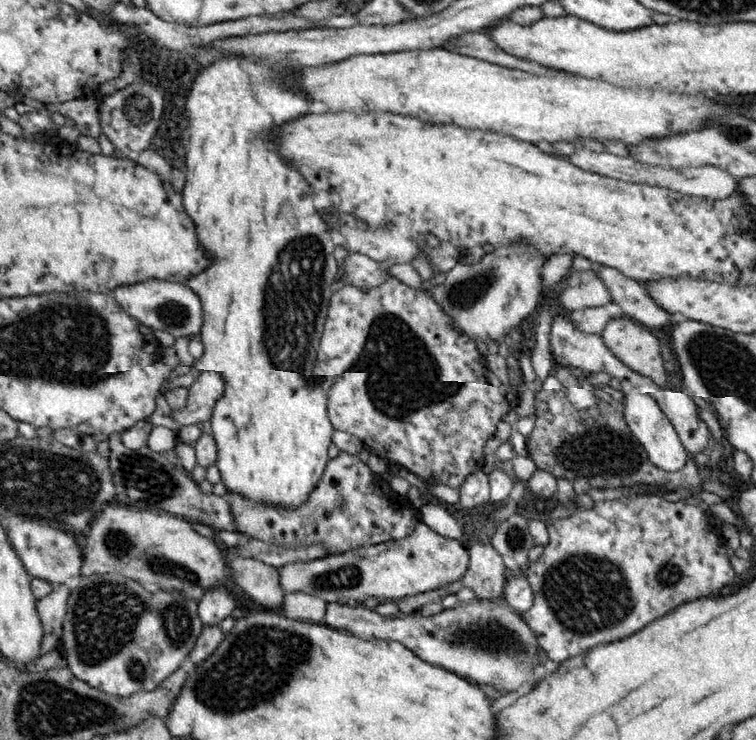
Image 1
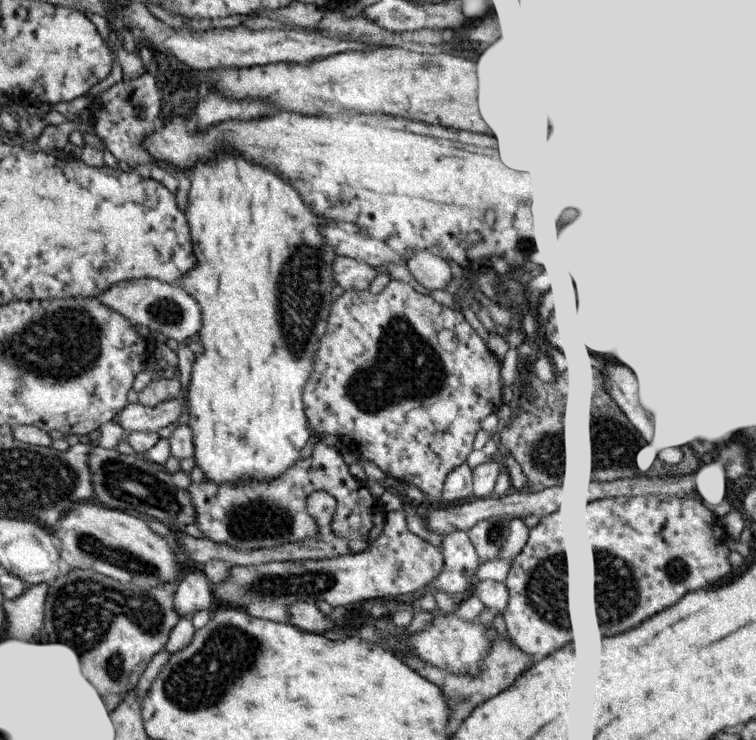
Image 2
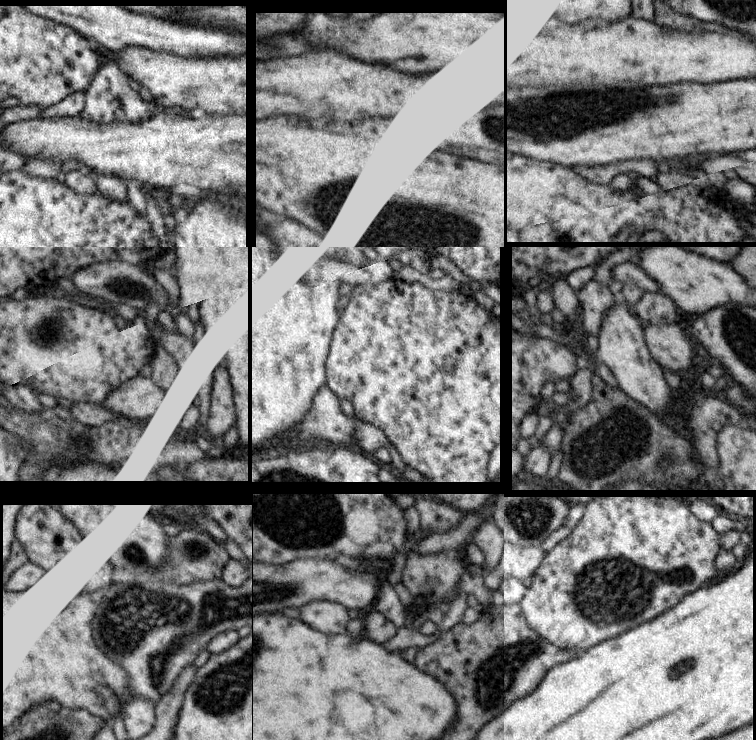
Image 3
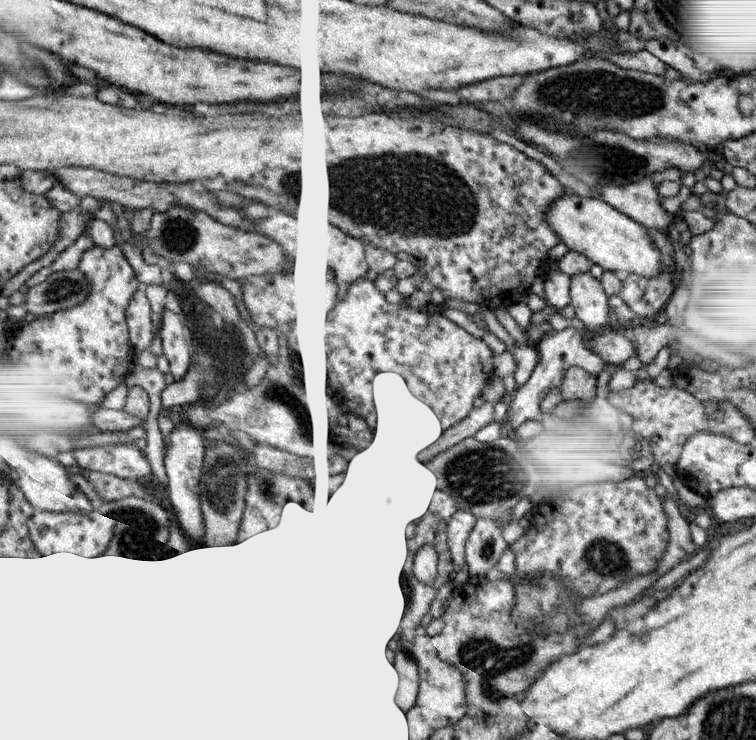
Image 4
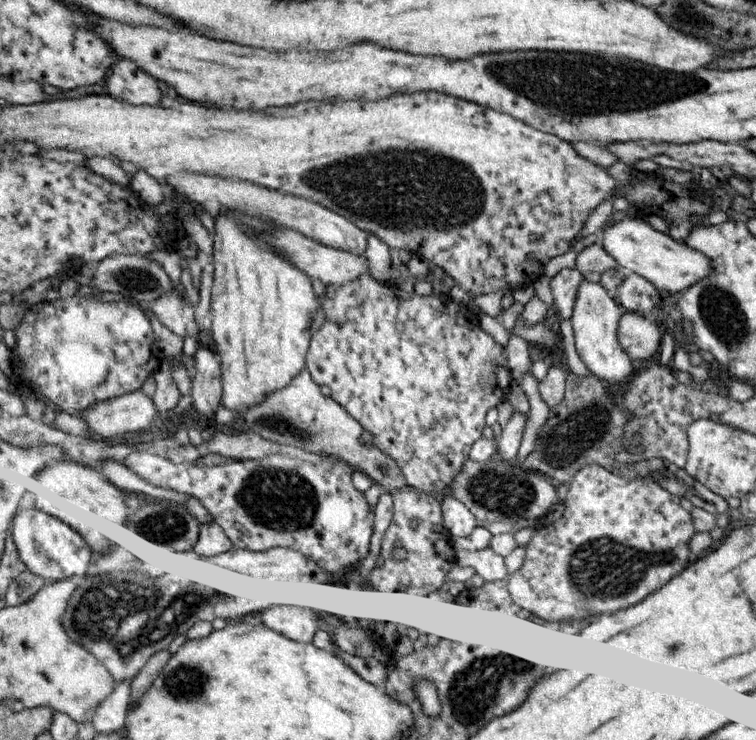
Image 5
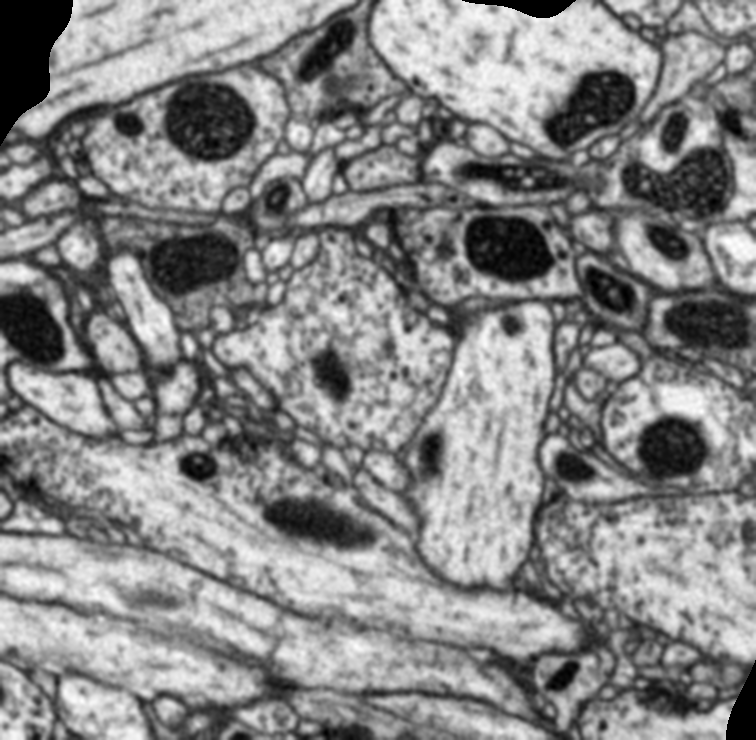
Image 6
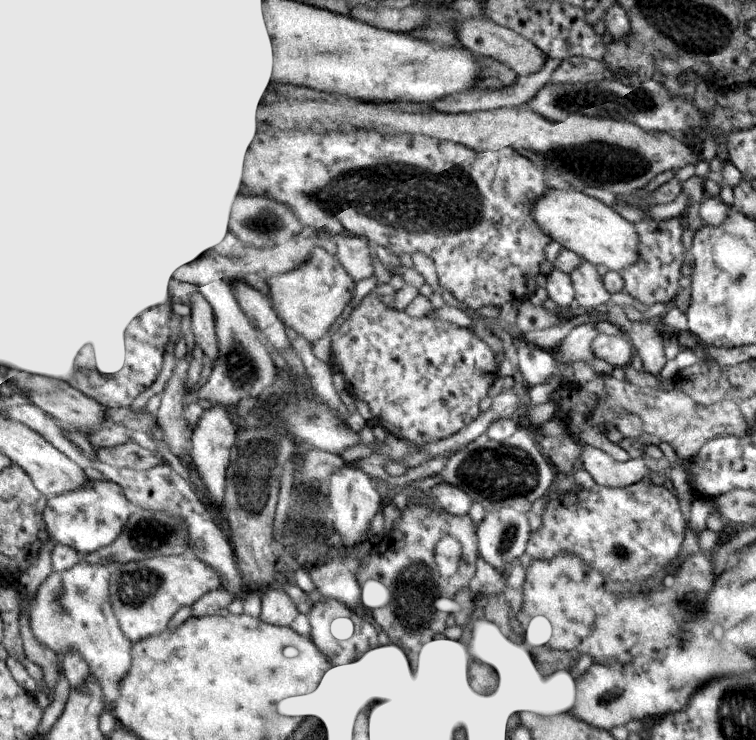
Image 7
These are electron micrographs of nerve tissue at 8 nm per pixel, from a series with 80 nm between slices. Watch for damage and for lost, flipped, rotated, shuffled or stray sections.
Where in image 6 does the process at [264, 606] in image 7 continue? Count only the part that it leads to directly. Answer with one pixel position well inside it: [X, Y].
[486, 140]

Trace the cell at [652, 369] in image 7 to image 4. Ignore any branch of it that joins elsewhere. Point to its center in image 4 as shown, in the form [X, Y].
[648, 339]

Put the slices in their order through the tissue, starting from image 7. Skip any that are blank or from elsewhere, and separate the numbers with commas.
7, 4, 5, 3, 6, 2, 1

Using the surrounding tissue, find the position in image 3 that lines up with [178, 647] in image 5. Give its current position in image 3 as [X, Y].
[209, 652]

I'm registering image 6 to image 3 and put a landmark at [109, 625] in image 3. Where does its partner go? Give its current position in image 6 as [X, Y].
[712, 189]

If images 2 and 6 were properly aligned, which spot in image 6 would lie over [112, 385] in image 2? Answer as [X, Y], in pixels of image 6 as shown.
[628, 399]

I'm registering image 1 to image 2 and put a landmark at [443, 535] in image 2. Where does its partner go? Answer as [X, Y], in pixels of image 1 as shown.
[464, 534]

